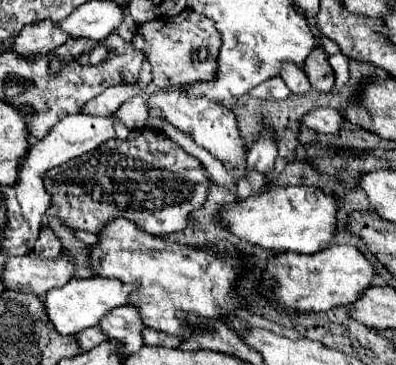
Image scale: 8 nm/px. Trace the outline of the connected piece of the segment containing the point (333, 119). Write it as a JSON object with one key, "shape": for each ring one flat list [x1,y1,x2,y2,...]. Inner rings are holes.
{"shape":[[320,108,312,110,312,114,304,116,304,124,316,132,326,132,326,134,336,134,340,126,346,122,344,114,340,110,332,108]]}

